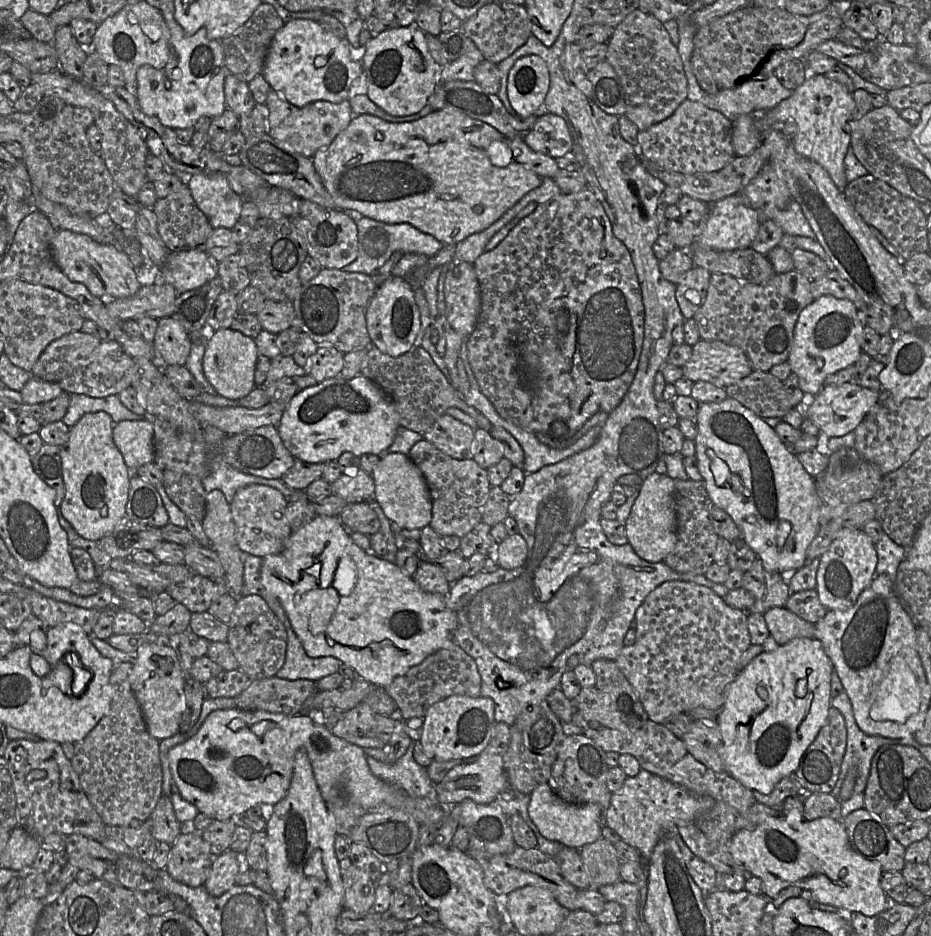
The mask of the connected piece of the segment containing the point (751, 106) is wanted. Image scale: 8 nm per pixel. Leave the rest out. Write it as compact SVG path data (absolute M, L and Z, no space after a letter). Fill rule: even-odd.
M775 75L762 80L746 81L731 89L720 89L717 94L706 93L695 76L687 77L687 99L724 115L732 123L742 114L764 112L789 98L792 90L782 86Z

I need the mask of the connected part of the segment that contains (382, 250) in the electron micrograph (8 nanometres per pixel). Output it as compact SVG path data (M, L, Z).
M348 212L357 225L358 230L358 256L350 264L342 268L346 272L372 275L382 267L393 252L423 254L428 257L436 255L444 246L432 235L423 233L409 223L387 224L362 216L357 212Z

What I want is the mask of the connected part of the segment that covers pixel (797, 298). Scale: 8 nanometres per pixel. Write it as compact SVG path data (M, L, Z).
M796 270L776 274L768 282L761 285L742 282L727 274L711 273L705 301L692 319L697 324L700 339L722 341L739 347L747 355L753 371L768 372L773 366L788 361L799 314L814 301L810 284L811 281Z

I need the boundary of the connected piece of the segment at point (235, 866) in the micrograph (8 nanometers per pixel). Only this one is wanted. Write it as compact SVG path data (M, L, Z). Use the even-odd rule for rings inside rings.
M231 849L215 857L204 884L206 891L213 897L219 897L237 885L237 877L243 864L244 855L238 855Z

